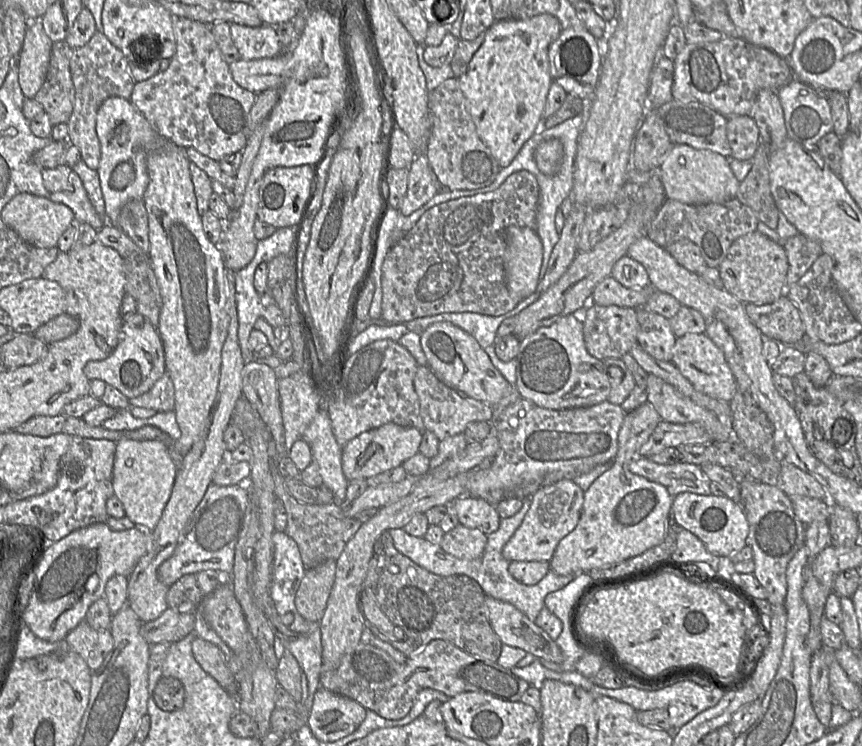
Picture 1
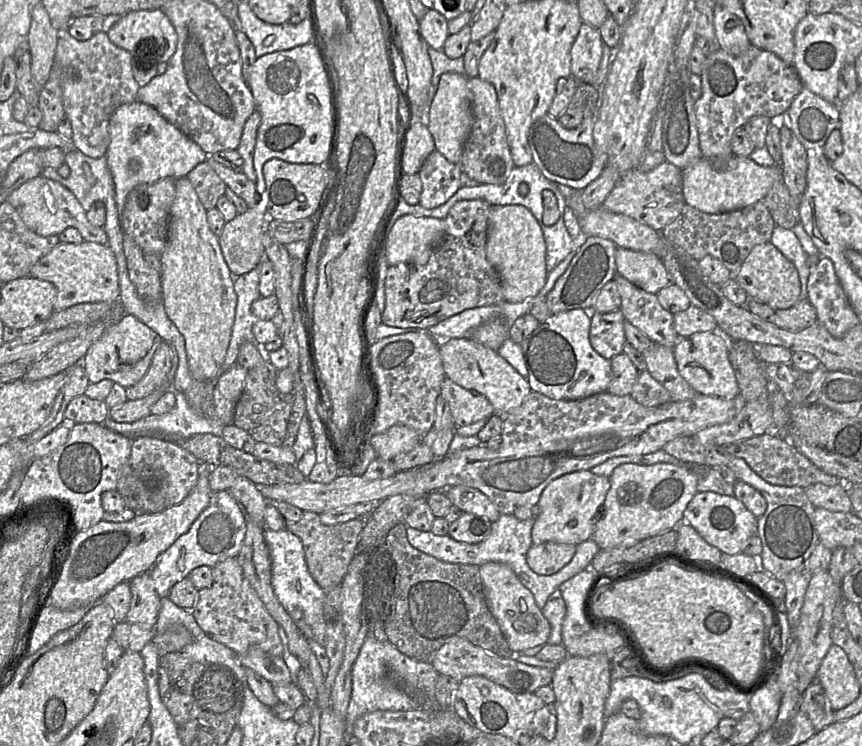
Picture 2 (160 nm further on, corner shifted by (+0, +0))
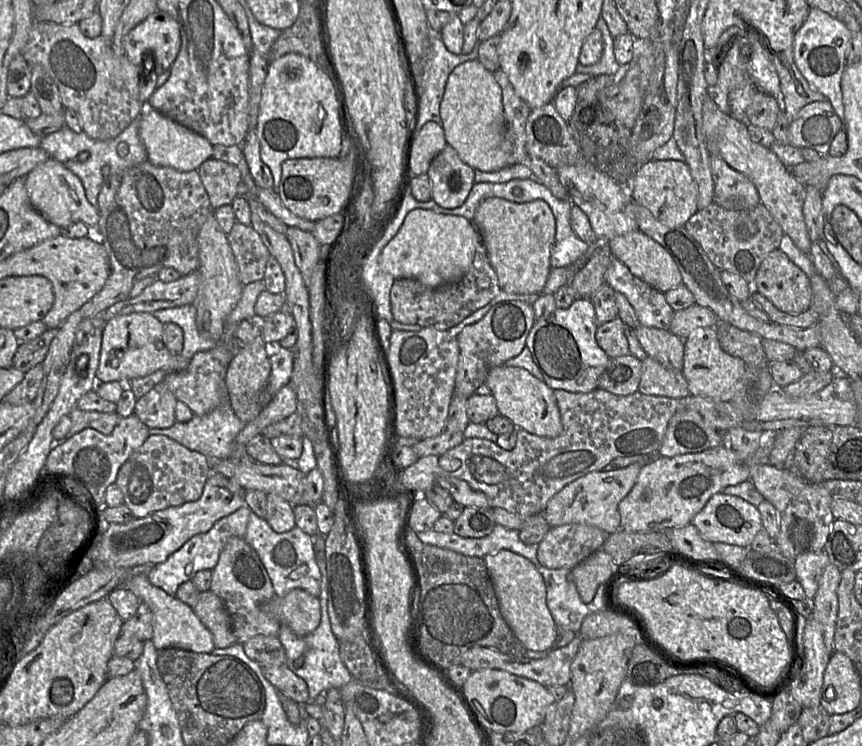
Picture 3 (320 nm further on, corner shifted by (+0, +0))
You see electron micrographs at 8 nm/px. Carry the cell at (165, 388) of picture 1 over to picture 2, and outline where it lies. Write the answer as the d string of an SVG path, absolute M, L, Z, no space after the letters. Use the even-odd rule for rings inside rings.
M162 342L145 376L134 386L126 388L128 400L142 399L160 388L165 383L171 367L172 346L167 342Z

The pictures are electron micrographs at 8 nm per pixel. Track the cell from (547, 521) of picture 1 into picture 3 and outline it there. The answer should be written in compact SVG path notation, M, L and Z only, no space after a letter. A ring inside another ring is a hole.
M646 463L631 464L612 471L590 472L564 486L548 501L543 515L550 528L581 523L595 526L607 535L620 529L618 505L635 485L639 472Z

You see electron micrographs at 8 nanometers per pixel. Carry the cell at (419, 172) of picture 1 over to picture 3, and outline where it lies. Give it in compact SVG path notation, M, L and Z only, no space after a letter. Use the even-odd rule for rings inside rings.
M449 144L432 160L427 175L431 180L431 199L443 208L453 209L461 206L475 183L475 170L464 163L457 151Z

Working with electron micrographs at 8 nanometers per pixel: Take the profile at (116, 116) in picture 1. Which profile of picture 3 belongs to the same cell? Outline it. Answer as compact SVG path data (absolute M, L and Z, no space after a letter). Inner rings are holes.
M145 107L138 117L138 121L139 137L147 152L147 161L153 165L187 172L197 170L205 160L212 157L213 145L205 137L153 108Z

